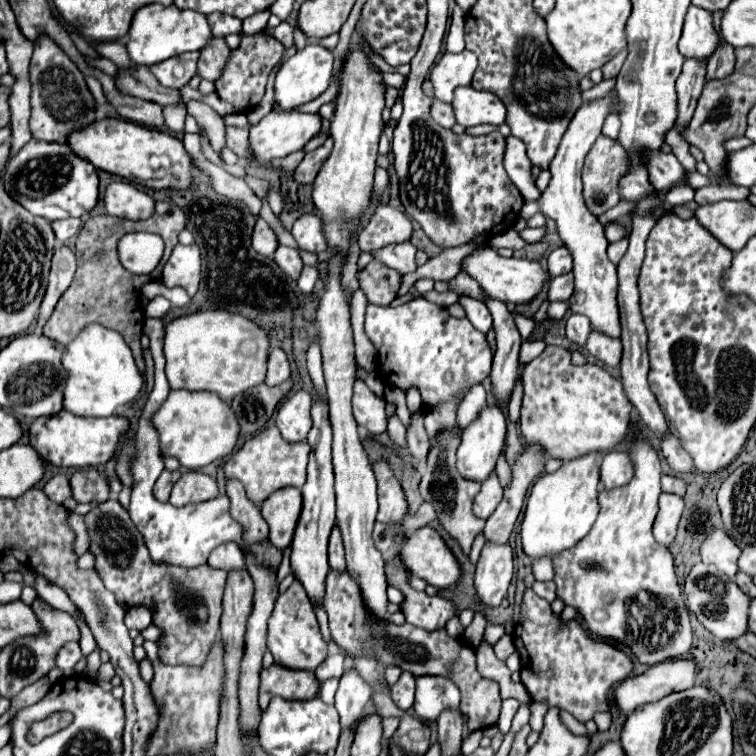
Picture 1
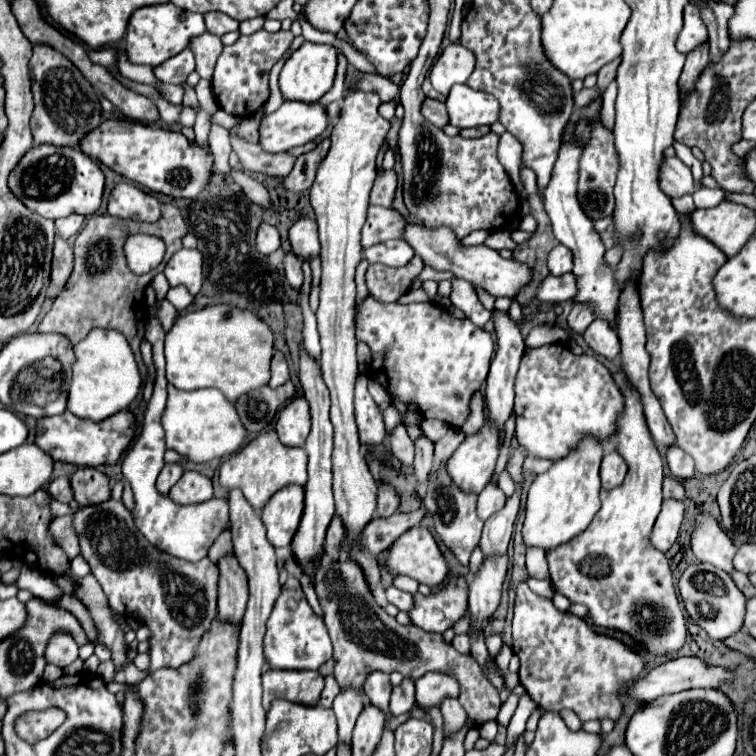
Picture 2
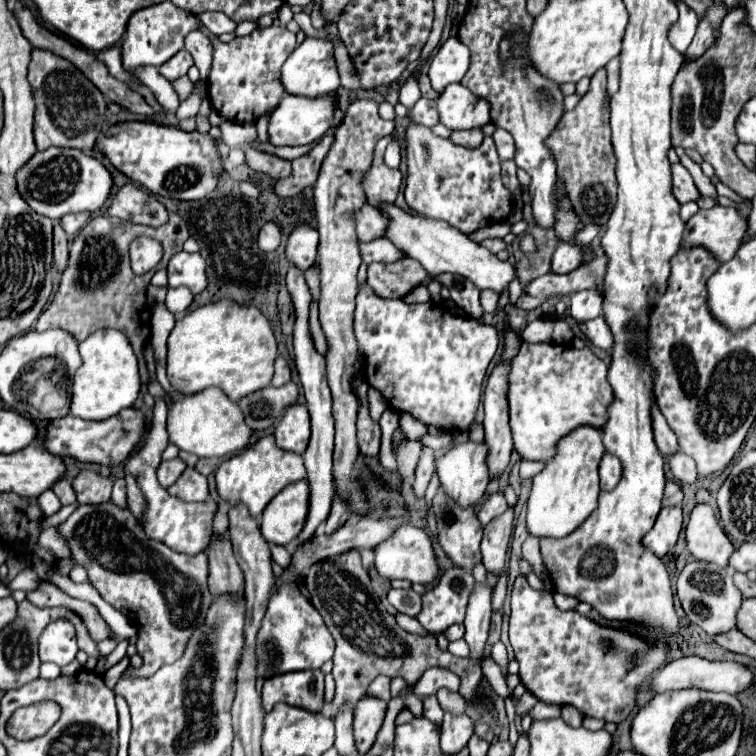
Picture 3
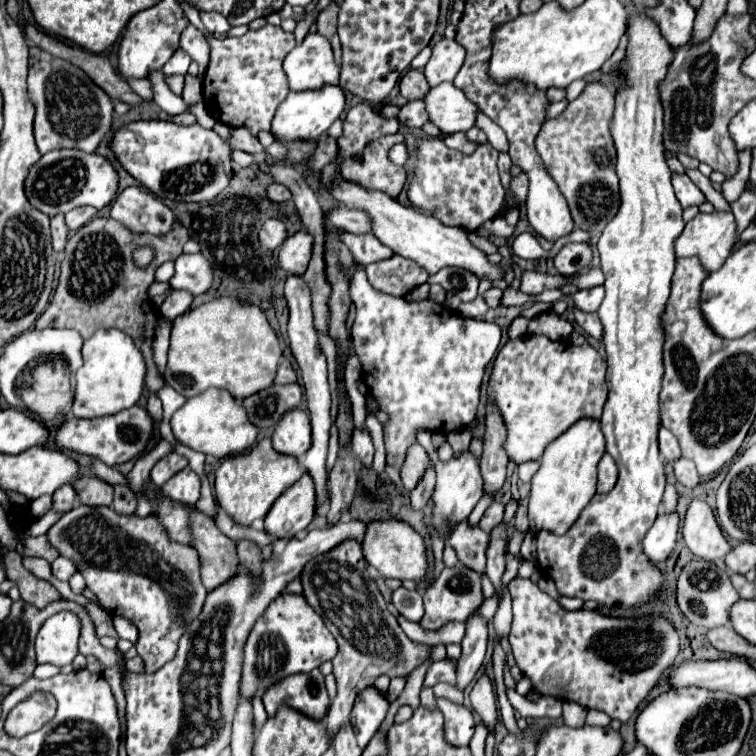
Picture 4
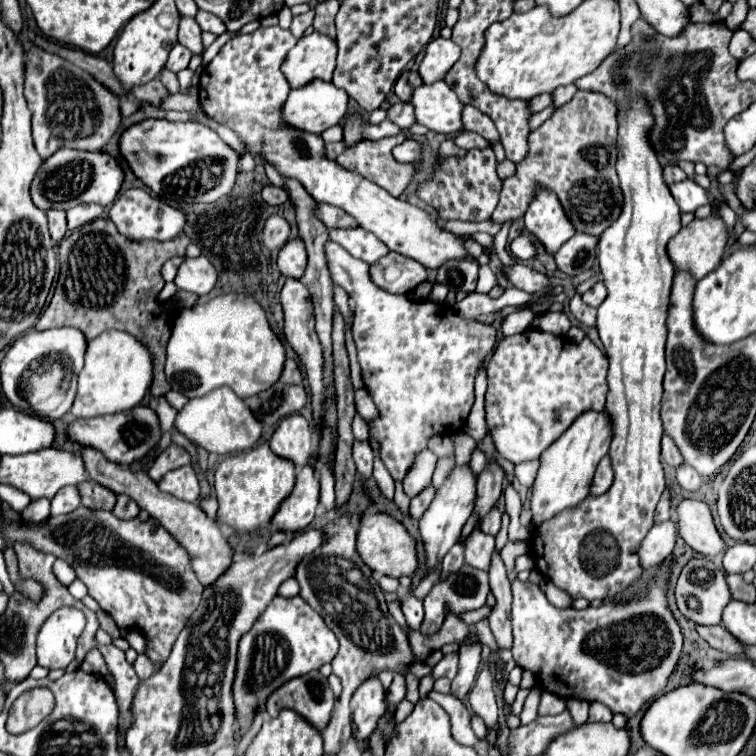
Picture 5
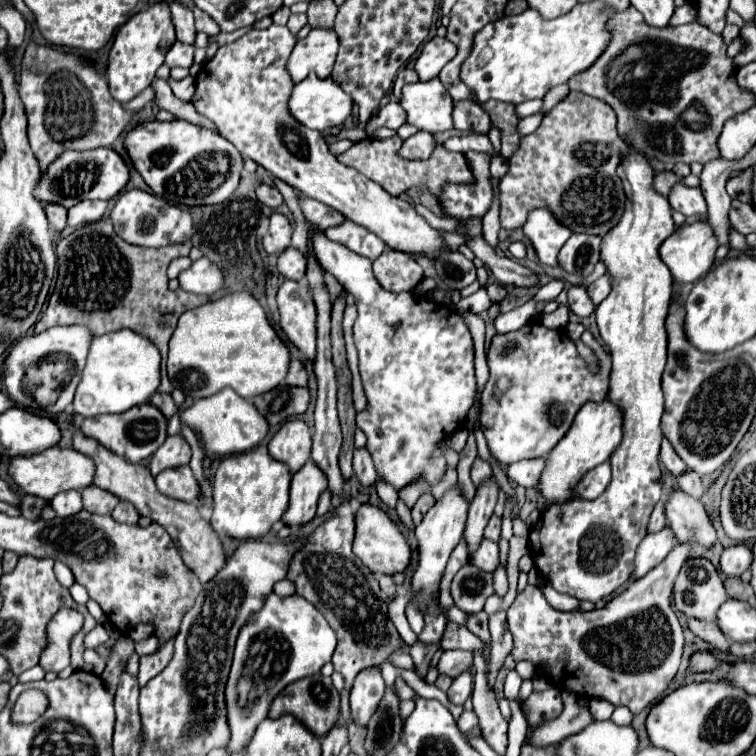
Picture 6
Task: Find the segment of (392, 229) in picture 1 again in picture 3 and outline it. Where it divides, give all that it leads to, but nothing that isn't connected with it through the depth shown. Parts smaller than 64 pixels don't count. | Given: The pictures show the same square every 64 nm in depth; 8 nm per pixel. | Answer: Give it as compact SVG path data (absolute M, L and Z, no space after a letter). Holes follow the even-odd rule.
M364 204L356 214L356 232L360 242L372 242L376 238L384 238L390 224L390 216L376 206Z

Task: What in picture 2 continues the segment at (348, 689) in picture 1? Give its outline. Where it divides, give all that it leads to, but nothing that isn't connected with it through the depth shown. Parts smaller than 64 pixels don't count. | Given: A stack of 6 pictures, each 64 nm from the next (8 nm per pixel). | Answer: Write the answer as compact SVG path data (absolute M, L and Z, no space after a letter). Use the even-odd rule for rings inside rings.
M346 688L334 698L334 712L338 718L338 736L340 742L350 742L352 740L352 728L356 724L356 718L366 706L364 692L358 692L354 688Z

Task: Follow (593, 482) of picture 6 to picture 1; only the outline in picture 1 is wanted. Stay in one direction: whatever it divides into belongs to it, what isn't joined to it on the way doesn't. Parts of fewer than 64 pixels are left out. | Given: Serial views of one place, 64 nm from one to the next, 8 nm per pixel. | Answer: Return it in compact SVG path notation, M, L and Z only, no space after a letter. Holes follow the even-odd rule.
M612 450L604 456L602 468L600 468L600 482L604 488L618 488L632 480L634 476L634 464L632 458L626 452Z

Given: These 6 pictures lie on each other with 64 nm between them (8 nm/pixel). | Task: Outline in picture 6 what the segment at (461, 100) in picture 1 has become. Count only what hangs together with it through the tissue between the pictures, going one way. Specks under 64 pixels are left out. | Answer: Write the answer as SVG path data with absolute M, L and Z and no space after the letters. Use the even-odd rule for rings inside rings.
M438 78L404 86L400 104L408 114L408 124L418 126L420 130L436 134L454 128L454 100Z

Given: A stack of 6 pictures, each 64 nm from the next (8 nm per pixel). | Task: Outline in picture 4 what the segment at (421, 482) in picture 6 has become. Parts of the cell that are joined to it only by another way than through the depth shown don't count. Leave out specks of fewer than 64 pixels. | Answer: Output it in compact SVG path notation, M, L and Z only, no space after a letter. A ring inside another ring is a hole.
M412 444L408 450L406 450L406 460L400 468L400 478L402 478L402 484L406 488L414 488L418 484L418 480L422 478L424 474L424 468L426 466L432 466L430 458L428 458L428 452L420 446L420 444Z

